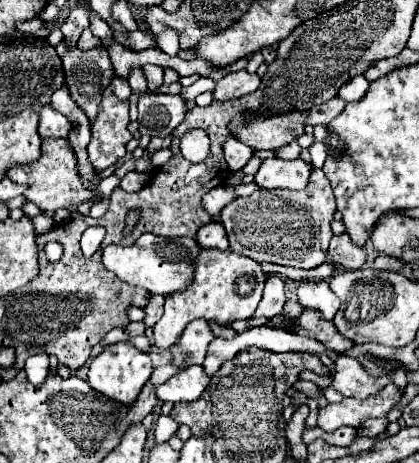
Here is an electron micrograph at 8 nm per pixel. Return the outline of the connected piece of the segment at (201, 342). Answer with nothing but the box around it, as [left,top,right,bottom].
[170,320,214,366]

